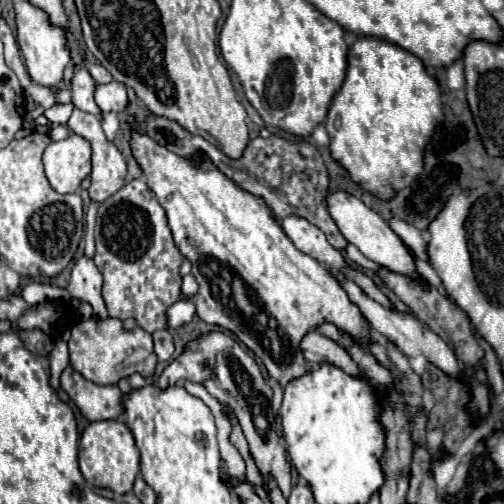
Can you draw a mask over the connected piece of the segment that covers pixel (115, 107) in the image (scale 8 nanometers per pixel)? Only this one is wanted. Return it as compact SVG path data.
M110 82L110 84L96 84L96 104L102 108L102 112L124 112L130 104L128 100L128 88L122 82Z

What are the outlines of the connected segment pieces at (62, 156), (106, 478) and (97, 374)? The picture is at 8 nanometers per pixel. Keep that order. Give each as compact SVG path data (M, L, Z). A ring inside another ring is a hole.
M78 134L52 142L44 150L44 170L50 186L58 194L72 194L90 174L90 142Z
M102 420L92 422L80 438L80 472L88 480L88 484L98 488L110 488L114 494L126 494L132 490L134 478L140 470L140 452L134 444L134 436L130 428L122 420Z
M88 318L72 326L72 336L68 340L70 350L70 366L80 372L86 380L102 386L118 384L122 378L130 378L132 374L142 374L148 382L154 380L156 374L156 352L152 334L142 328L134 328L132 332L124 332L122 322L116 318Z

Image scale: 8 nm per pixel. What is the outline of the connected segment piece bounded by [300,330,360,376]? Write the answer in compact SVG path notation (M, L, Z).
M310 330L310 332L302 338L300 348L302 348L302 354L304 354L306 364L308 364L310 370L312 370L314 366L318 366L320 362L328 362L328 364L334 364L334 366L342 368L344 372L348 372L348 374L352 374L352 376L358 376L358 374L360 374L360 372L358 372L358 366L350 360L348 352L346 352L342 346L334 344L334 340L322 336L322 334L316 332L316 330Z

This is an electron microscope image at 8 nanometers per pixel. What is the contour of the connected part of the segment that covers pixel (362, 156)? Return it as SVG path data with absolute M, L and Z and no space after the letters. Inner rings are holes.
M358 36L348 50L344 84L332 98L326 116L332 158L350 172L354 182L362 184L362 188L380 198L392 198L394 192L408 186L422 172L422 150L442 118L444 114L438 82L426 72L424 62L418 56L382 38Z

